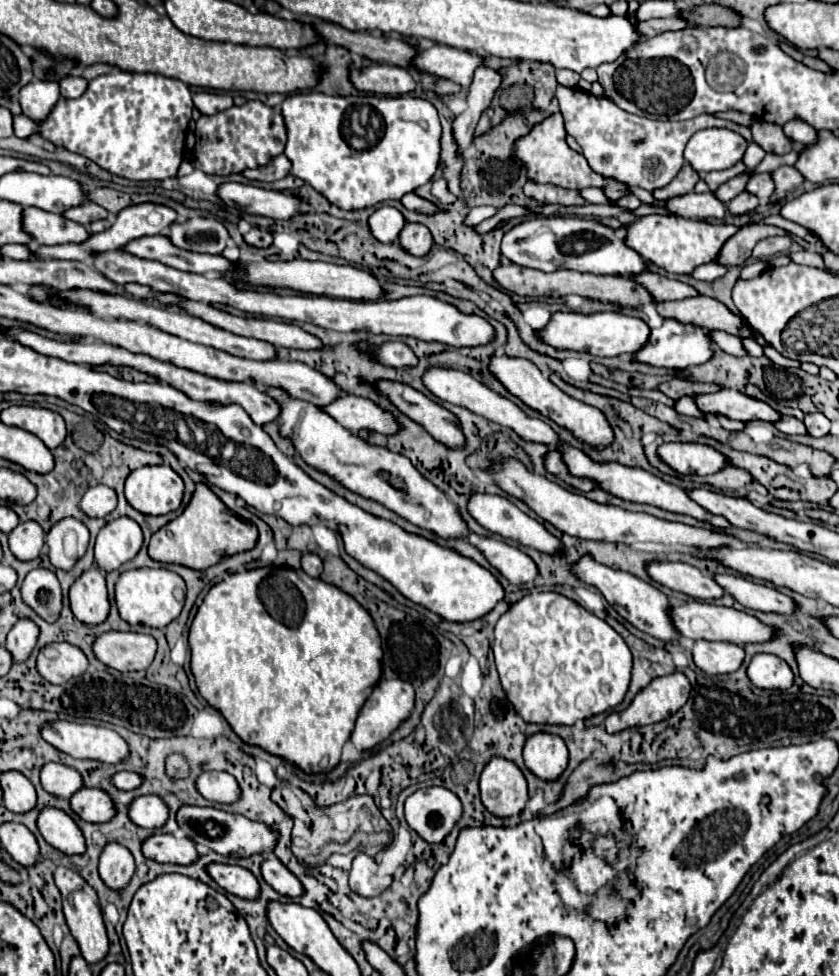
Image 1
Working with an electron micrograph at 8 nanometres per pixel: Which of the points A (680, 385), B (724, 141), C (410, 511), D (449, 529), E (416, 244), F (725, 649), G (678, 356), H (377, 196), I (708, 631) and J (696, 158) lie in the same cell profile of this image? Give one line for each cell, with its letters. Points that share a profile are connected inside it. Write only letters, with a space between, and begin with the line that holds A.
A
B J
C D
E
F
G
H
I

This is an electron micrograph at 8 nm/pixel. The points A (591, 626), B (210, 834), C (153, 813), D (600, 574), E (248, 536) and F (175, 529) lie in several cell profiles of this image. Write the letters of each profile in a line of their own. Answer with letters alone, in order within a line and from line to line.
A
B
C
D
E F

